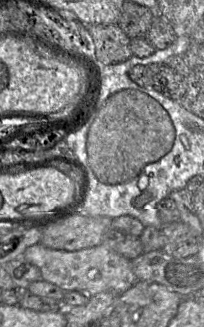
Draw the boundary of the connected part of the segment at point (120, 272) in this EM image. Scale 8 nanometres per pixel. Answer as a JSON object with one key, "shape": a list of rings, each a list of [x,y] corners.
{"shape":[[[38,243],[28,247],[22,256],[25,261],[40,270],[43,281],[56,285],[64,292],[77,291],[85,296],[94,296],[100,292],[120,295],[137,281],[131,267],[131,260],[119,255],[105,245],[77,251],[65,251],[50,249]]]}

